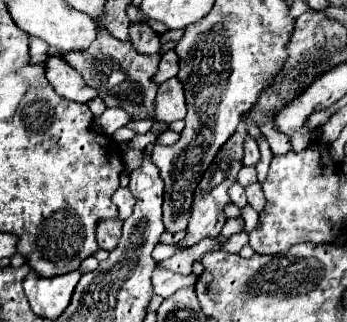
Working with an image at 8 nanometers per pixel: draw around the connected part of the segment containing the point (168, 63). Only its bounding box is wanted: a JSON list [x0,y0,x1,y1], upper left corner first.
[154,49,178,83]

